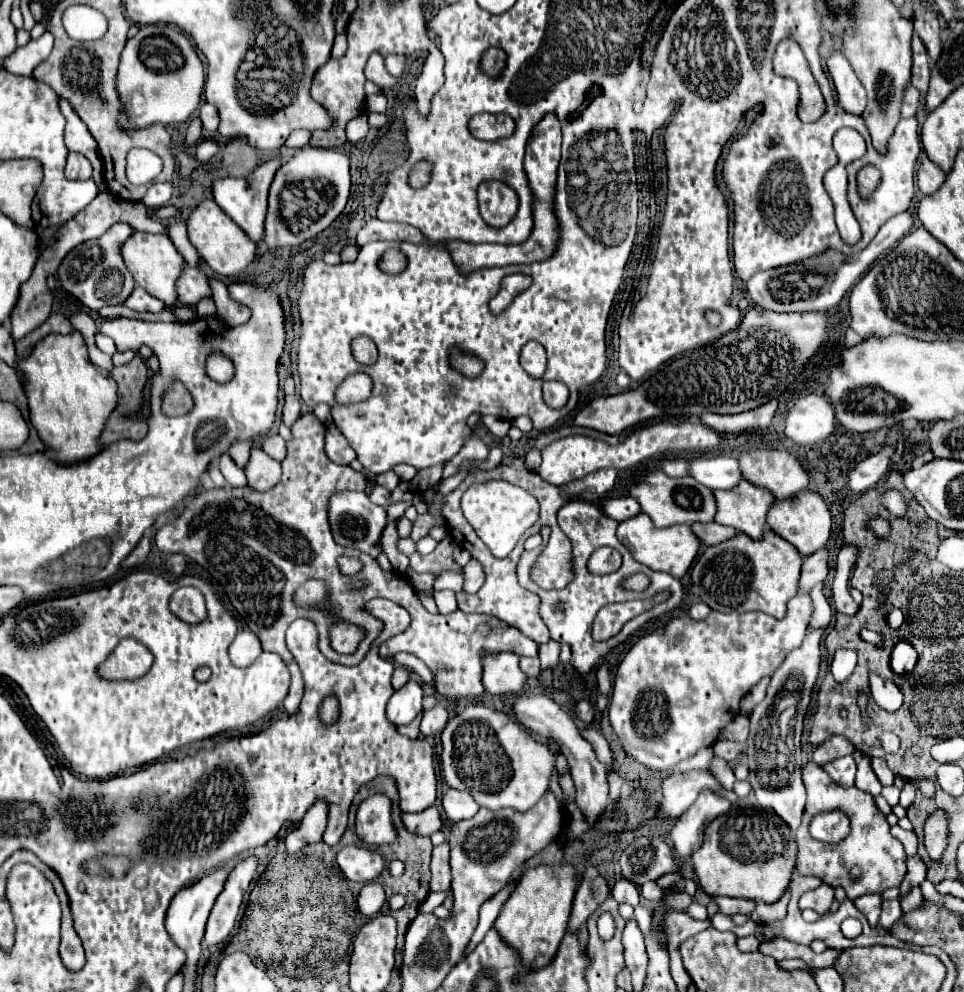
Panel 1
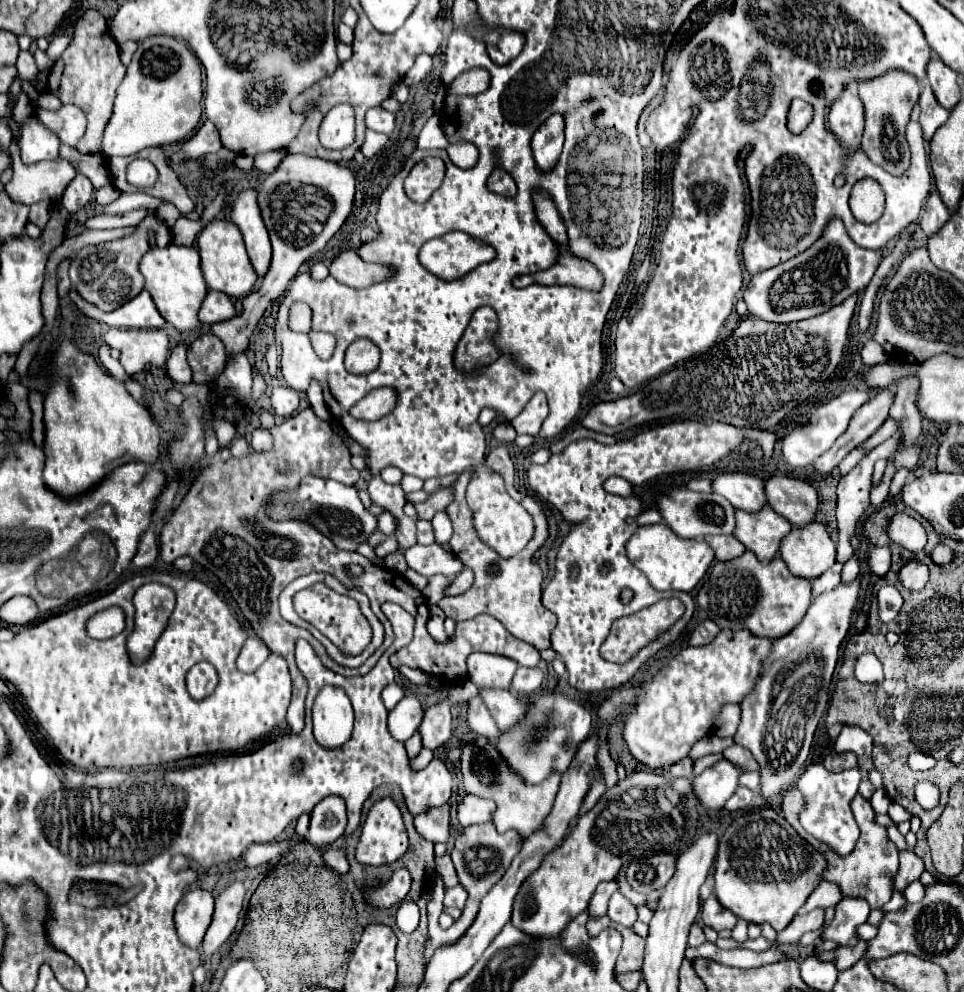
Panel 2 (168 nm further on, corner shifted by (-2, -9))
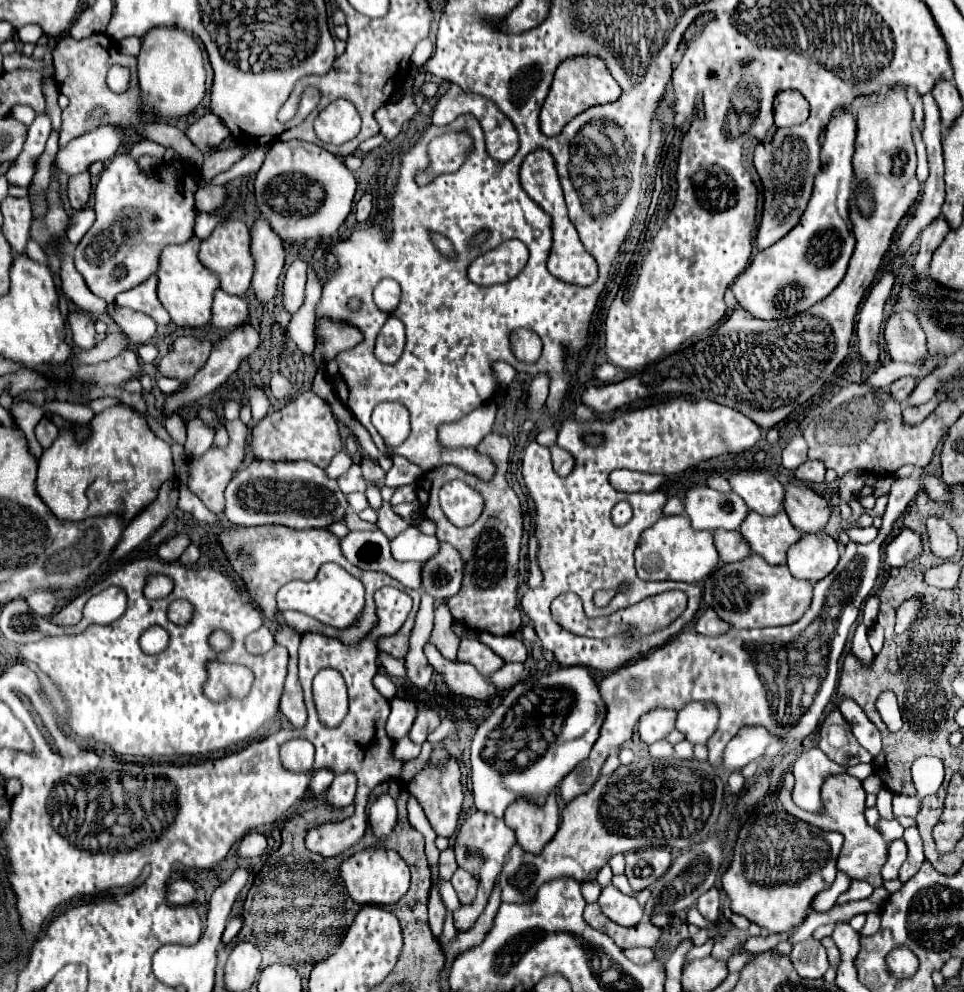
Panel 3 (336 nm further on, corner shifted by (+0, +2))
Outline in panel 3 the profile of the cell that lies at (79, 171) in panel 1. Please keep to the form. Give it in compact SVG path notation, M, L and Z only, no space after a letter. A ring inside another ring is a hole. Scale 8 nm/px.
M81 173L81 175L73 175L69 179L69 185L67 185L67 197L69 197L69 203L75 211L83 209L89 201L89 195L91 195L91 179L89 179L89 173Z

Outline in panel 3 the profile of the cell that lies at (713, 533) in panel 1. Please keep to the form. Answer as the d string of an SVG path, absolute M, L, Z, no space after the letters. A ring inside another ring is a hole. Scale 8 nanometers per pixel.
M717 529L717 531L713 531L713 535L715 535L717 553L723 563L735 563L735 561L747 559L747 555L751 555L749 545L745 543L745 539L739 531Z

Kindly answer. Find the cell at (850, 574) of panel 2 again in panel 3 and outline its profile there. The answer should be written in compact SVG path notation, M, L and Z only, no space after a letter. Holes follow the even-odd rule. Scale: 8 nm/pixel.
M863 527L863 529L847 529L847 535L857 543L871 543L877 537L877 527Z

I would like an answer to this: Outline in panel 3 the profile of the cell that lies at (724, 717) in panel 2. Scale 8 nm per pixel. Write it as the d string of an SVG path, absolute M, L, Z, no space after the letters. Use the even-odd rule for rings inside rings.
M693 701L679 711L677 729L685 735L689 743L705 745L707 743L705 739L709 739L717 729L717 721L719 721L719 711L713 703Z

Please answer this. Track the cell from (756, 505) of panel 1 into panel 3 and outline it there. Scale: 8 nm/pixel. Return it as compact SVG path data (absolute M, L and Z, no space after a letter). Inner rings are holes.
M751 511L741 525L741 535L769 565L785 565L789 547L801 539L801 531L789 523L785 513L763 517Z

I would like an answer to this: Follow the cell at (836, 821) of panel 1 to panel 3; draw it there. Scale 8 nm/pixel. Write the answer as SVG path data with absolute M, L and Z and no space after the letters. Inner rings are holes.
M819 747L803 751L795 765L793 765L793 775L795 775L795 789L793 789L793 801L811 813L819 813L821 807L821 785L829 775L855 775L857 779L865 779L873 773L871 765L853 765L853 767L843 767L831 761Z

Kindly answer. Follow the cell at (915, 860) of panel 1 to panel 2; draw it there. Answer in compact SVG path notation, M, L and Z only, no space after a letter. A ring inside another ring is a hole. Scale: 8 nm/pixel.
M901 852L901 866L895 882L901 882L901 886L907 886L907 882L919 880L923 872L925 872L925 866L921 858L917 858L913 852Z

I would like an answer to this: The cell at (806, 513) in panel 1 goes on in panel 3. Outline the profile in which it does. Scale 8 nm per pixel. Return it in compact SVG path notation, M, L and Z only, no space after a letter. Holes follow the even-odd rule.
M825 533L803 535L787 555L791 575L805 581L821 581L839 563L839 545Z

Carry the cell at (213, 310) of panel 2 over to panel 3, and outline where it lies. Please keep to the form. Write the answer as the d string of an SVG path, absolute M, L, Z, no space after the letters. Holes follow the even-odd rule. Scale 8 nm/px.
M225 291L215 293L213 301L213 325L225 331L233 331L249 321L249 307L241 297L229 295Z

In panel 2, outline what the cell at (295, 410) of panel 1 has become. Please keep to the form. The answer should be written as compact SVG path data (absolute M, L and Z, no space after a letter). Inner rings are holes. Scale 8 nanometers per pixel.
M275 386L271 394L271 404L277 418L291 418L299 410L299 394L287 386Z

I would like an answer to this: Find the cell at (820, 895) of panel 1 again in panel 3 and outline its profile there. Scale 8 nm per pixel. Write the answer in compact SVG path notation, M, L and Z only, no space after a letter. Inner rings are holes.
M781 933L781 935L769 935L769 937L747 937L741 951L747 953L761 953L767 949L773 949L779 941L787 941L789 933Z

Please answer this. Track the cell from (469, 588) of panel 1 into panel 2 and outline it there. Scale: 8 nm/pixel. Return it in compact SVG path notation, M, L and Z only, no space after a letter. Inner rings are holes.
M465 568L461 574L457 574L453 580L451 580L451 586L447 588L447 594L449 596L455 596L455 594L463 594L465 590L469 590L473 584L473 574L471 574L471 568Z

